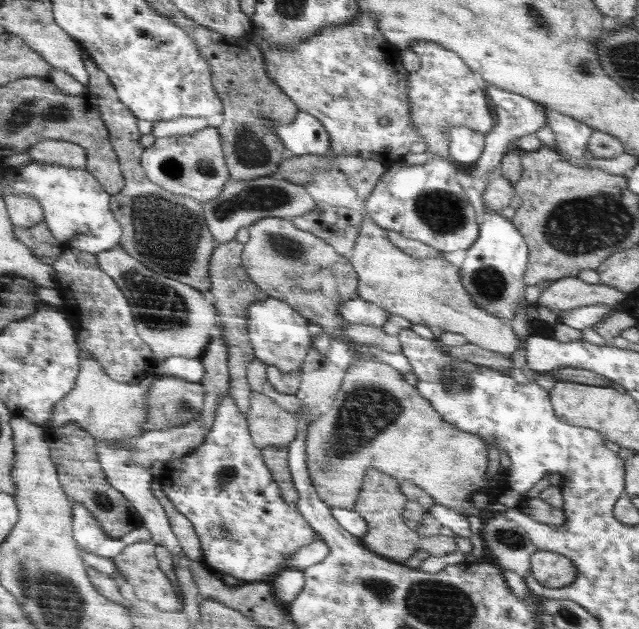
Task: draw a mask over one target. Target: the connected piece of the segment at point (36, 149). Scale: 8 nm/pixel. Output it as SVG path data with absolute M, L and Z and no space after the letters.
M45 140L35 144L26 153L42 163L62 164L72 168L86 169L89 163L87 148L69 140Z

